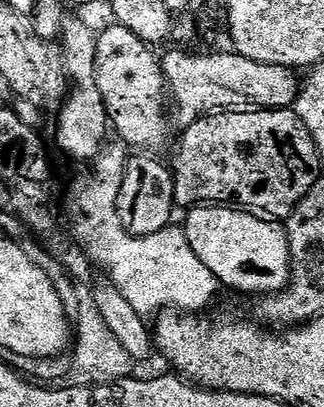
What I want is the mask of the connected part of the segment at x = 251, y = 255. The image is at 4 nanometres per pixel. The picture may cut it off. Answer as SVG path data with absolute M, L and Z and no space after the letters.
M198 206L188 213L189 216L183 221L183 227L187 234L187 242L191 242L191 250L195 250L195 254L199 254L199 262L203 262L203 266L207 266L207 270L211 270L211 274L215 274L218 285L234 288L237 292L254 292L254 297L261 298L266 294L275 292L284 292L289 285L289 239L285 233L284 227L280 223L274 222L269 218L262 218L260 215L254 214L248 210L238 210L233 206Z

